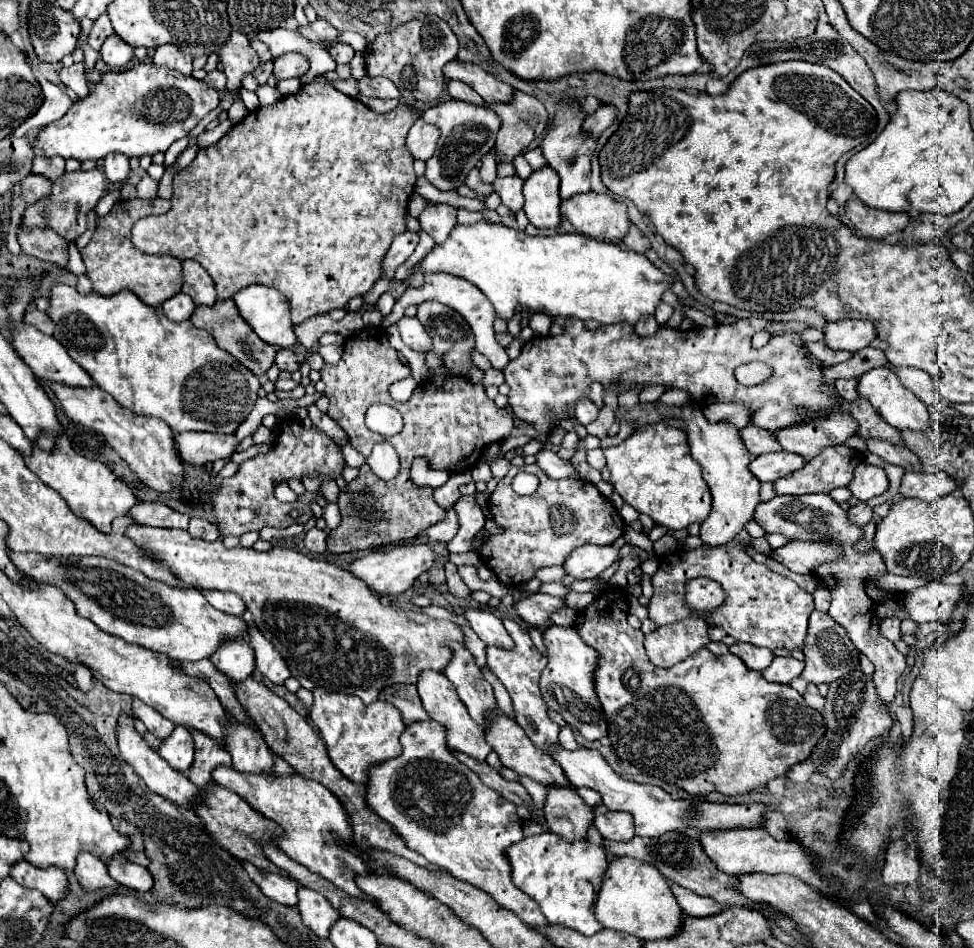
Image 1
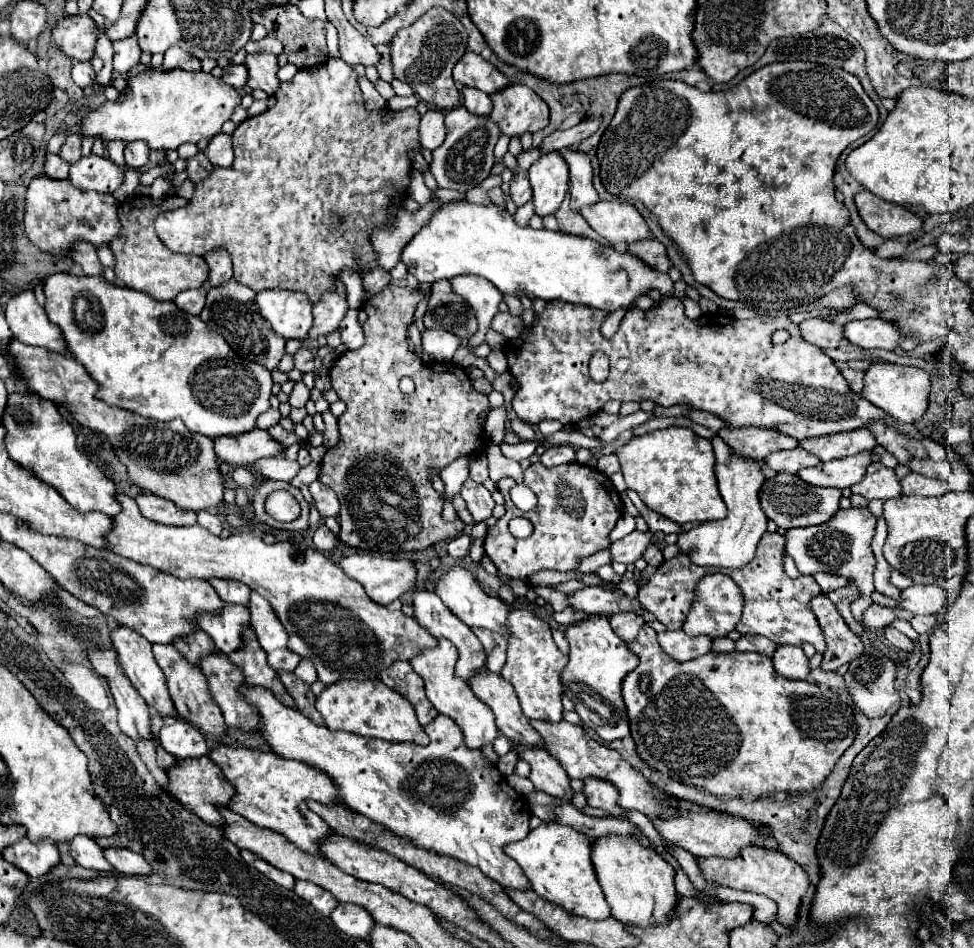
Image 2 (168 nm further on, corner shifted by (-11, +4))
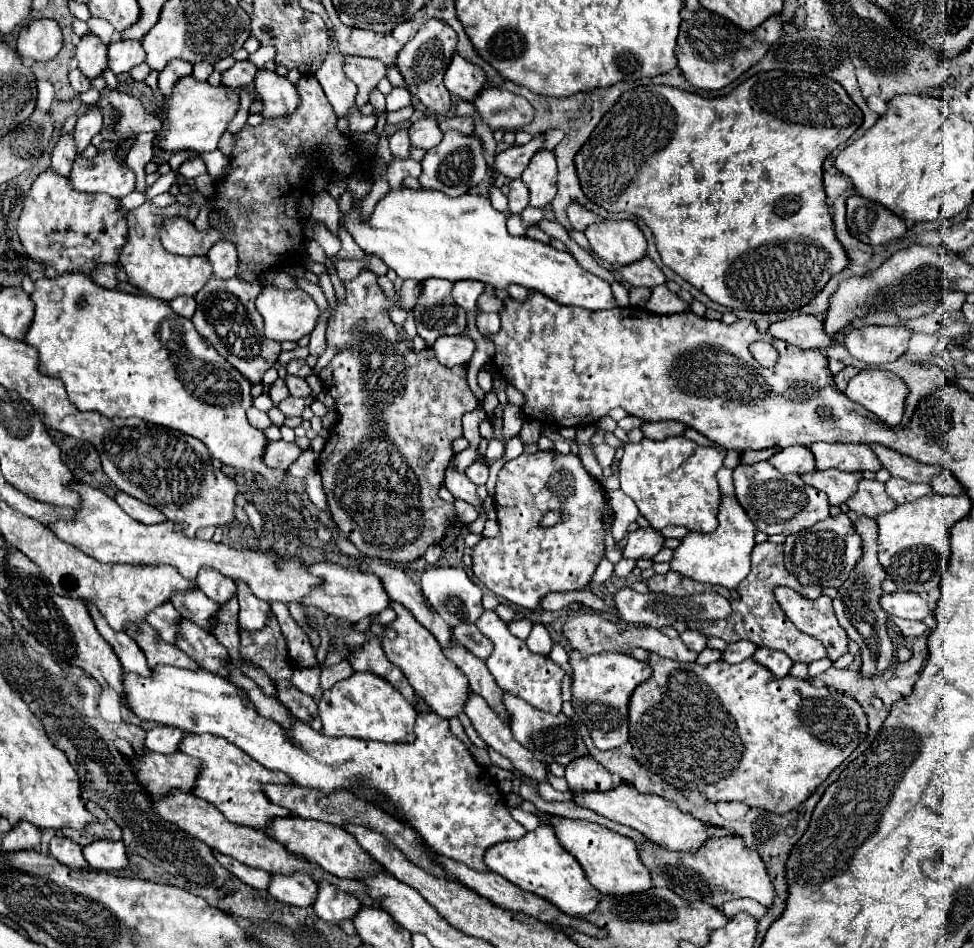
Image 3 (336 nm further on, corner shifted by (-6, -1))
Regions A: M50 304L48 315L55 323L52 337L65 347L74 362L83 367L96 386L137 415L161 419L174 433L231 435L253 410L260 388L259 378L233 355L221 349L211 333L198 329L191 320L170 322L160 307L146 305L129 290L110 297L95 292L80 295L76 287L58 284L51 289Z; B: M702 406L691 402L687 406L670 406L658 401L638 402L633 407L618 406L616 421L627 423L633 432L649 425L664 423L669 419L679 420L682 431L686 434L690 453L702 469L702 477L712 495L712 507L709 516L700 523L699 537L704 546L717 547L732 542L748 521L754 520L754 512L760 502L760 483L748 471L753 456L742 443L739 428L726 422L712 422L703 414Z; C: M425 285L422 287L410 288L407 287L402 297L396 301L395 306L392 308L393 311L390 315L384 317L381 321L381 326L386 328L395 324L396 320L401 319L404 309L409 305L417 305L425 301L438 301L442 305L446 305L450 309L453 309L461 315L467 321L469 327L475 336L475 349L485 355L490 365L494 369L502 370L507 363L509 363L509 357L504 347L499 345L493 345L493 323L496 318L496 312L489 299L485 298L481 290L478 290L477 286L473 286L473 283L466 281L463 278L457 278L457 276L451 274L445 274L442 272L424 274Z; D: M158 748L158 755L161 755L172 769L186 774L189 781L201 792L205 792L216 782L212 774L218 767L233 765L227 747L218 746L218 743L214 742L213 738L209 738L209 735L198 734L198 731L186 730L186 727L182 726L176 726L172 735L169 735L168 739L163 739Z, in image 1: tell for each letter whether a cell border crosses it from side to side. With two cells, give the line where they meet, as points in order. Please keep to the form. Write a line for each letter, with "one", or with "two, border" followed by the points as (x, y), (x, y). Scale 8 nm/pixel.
A: one
B: one
C: one
D: two, border (190, 730), (194, 752), (192, 763), (186, 774)

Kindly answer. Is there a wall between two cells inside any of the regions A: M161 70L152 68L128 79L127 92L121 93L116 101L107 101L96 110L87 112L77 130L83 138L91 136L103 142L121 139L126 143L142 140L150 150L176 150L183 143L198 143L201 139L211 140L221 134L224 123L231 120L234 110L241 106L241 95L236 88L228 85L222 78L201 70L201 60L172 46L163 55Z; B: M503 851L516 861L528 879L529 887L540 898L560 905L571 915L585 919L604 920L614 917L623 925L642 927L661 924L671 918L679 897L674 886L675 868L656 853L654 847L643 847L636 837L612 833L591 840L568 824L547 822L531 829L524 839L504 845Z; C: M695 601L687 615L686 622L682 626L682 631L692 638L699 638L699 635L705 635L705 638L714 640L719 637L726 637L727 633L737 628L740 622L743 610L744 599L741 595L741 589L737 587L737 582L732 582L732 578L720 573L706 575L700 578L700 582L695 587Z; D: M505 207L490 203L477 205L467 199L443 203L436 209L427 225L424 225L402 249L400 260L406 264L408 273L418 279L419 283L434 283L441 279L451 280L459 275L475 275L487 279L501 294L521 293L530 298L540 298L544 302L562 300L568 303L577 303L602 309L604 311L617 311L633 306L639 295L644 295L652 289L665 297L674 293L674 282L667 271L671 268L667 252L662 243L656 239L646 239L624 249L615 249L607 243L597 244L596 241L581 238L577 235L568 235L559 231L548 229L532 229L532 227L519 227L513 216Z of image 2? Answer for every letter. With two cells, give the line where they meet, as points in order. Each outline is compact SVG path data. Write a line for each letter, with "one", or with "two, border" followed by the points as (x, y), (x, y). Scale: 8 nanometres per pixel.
A: two, border (161, 70), (170, 70), (172, 68), (200, 70)
B: two, border (592, 840), (590, 845), (591, 864), (611, 916)
C: one
D: two, border (624, 248), (651, 269), (666, 274)

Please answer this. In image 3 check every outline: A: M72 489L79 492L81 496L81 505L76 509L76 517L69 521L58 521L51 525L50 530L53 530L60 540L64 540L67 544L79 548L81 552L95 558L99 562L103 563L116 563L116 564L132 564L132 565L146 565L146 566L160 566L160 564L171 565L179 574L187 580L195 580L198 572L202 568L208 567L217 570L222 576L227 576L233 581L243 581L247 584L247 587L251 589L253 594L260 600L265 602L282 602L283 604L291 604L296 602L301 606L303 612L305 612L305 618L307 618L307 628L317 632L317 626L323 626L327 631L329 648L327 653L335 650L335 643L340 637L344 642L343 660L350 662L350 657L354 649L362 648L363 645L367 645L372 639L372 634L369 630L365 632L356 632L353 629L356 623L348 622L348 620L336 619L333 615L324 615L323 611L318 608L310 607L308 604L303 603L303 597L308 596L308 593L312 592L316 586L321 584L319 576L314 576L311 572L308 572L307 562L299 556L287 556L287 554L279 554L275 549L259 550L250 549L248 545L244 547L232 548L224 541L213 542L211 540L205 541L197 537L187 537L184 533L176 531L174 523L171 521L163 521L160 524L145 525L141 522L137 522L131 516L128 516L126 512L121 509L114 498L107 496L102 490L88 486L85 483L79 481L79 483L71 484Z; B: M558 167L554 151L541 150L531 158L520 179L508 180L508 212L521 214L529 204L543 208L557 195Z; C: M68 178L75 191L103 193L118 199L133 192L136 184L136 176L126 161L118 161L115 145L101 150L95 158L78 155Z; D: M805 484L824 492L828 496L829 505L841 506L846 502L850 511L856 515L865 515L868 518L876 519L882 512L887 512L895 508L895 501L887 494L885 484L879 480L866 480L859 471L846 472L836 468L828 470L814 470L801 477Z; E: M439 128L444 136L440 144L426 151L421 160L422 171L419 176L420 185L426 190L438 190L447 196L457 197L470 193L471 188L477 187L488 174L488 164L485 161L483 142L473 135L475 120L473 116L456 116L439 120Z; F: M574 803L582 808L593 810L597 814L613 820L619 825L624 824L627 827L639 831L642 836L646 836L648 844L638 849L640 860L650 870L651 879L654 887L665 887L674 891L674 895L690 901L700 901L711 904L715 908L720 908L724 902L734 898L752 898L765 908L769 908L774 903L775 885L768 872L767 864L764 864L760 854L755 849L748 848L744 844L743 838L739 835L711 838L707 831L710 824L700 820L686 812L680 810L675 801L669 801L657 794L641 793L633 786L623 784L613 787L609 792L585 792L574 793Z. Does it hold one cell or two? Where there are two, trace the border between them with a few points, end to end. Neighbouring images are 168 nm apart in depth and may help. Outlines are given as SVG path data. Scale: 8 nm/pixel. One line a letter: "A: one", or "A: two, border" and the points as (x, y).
A: one
B: two, border (520, 178), (528, 191), (530, 203)
C: one
D: two, border (862, 477), (858, 481), (854, 493), (845, 501)
E: two, border (444, 133), (452, 128), (464, 133), (472, 133)
F: two, border (712, 838), (694, 852), (673, 851), (663, 845), (648, 841)

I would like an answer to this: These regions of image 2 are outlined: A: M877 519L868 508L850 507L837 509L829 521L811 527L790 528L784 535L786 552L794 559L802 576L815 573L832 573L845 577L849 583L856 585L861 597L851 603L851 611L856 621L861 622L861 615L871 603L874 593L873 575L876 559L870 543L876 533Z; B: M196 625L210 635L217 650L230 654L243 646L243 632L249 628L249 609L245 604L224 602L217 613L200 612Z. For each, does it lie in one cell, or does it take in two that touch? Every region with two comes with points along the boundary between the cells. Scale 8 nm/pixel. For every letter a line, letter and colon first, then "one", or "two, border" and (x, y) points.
A: one
B: one

